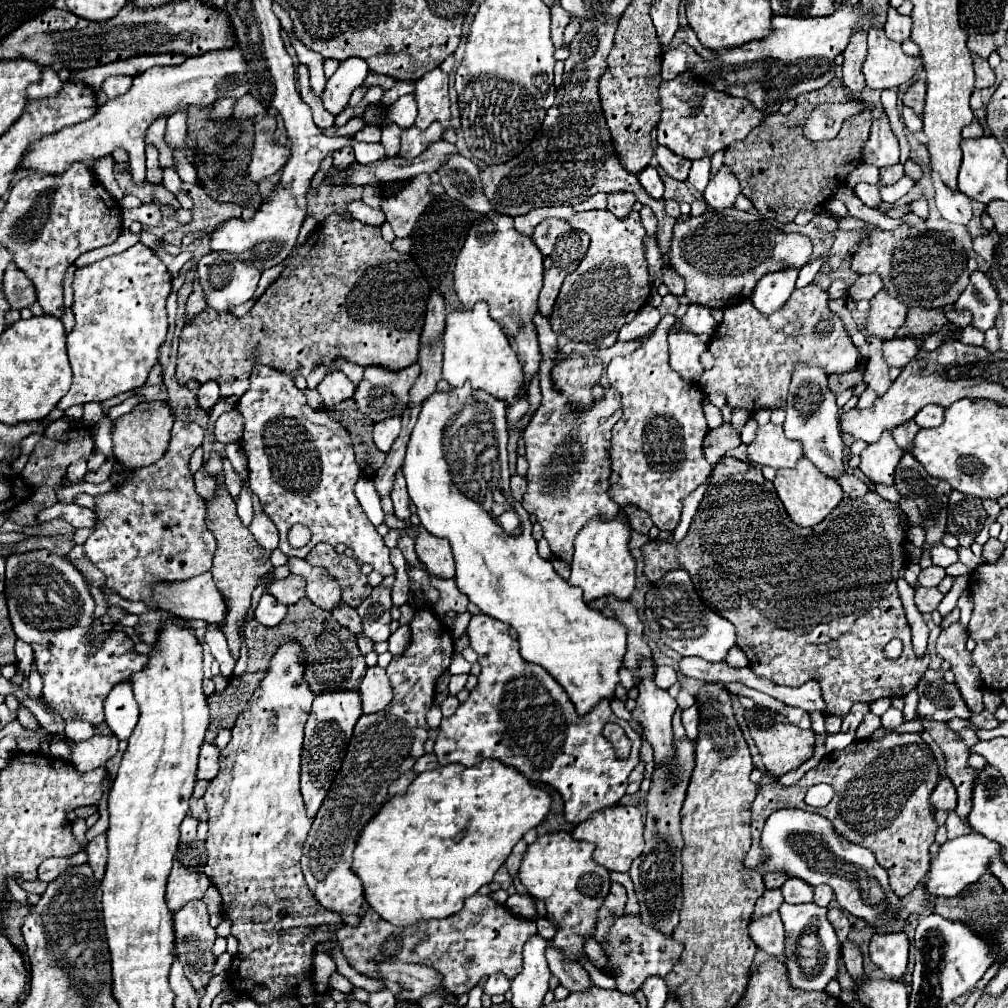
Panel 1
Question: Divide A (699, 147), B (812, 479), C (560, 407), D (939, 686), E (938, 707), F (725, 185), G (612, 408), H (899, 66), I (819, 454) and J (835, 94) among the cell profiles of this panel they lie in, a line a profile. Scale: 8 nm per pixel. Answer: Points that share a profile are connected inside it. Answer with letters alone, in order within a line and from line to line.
A
B
C G
D E
F
H
I
J

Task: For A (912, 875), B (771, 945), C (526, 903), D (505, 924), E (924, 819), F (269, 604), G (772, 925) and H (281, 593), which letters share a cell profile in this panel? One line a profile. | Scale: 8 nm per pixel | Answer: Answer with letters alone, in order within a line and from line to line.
A E
B G
C
D
F
H

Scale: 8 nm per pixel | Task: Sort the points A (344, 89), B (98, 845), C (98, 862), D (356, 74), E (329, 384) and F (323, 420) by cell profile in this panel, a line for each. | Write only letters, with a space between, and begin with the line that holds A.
A D
B C
E
F

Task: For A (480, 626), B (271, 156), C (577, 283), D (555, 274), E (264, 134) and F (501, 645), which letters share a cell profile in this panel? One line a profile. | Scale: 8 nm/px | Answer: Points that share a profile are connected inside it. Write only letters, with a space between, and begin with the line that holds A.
A F
B E
C
D

